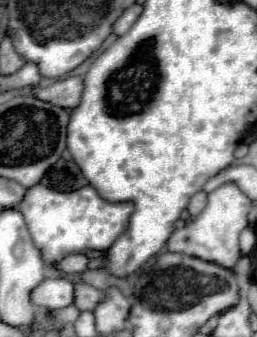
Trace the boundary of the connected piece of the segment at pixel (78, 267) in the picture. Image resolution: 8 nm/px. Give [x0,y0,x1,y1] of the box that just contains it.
[52,254,88,274]

